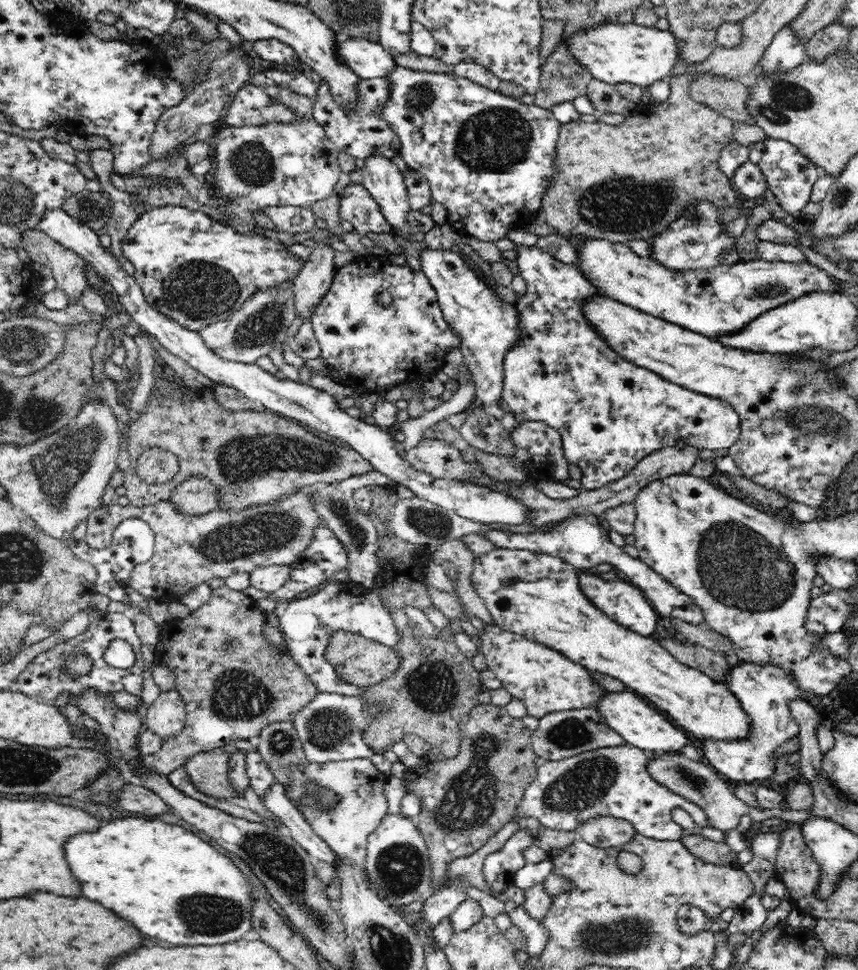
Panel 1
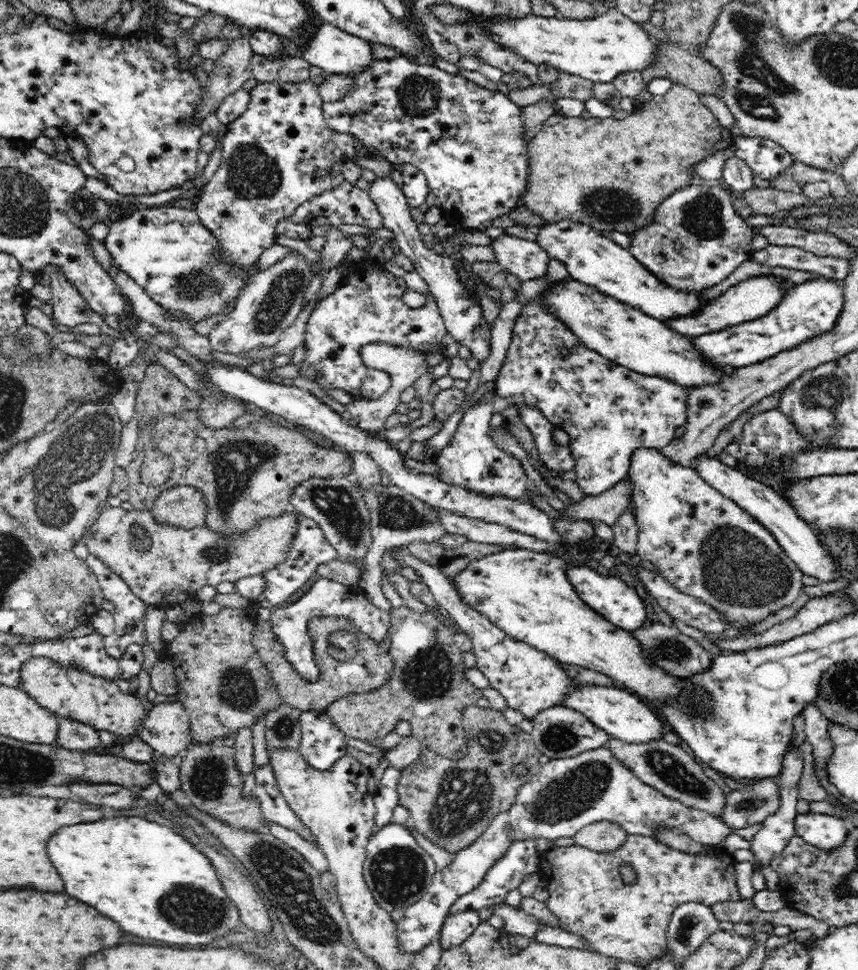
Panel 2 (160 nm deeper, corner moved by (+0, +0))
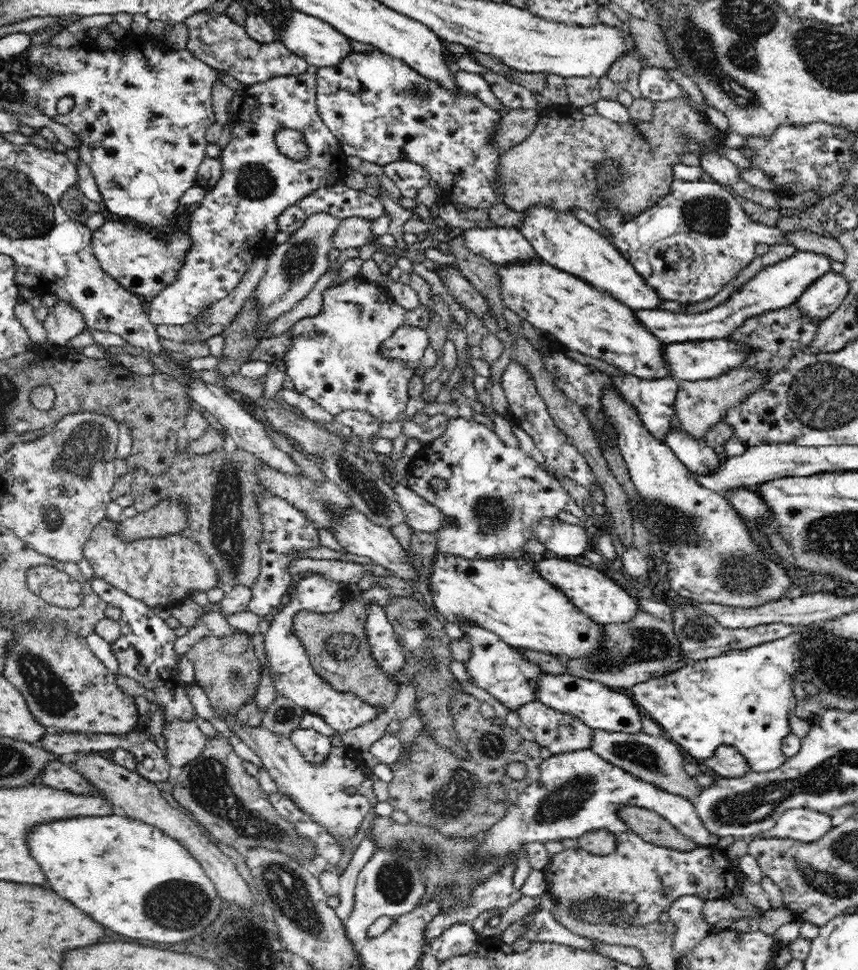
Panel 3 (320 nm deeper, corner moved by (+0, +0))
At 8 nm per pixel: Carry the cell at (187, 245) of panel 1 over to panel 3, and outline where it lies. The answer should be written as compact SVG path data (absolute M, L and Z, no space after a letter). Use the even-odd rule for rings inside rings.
M106 221L100 228L91 232L93 251L105 273L118 281L126 290L142 294L142 298L154 298L171 282L176 280L183 258L190 250L192 239L186 232L170 230L162 238L150 236L144 228L138 228L132 222Z

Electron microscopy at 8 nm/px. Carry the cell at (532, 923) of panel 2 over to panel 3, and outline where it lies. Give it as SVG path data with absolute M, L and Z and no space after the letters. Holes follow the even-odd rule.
M549 894L540 896L539 910L535 912L533 923L527 928L524 937L532 942L553 942L585 950L594 951L594 939L586 938L566 929L554 919L551 910L555 901Z

